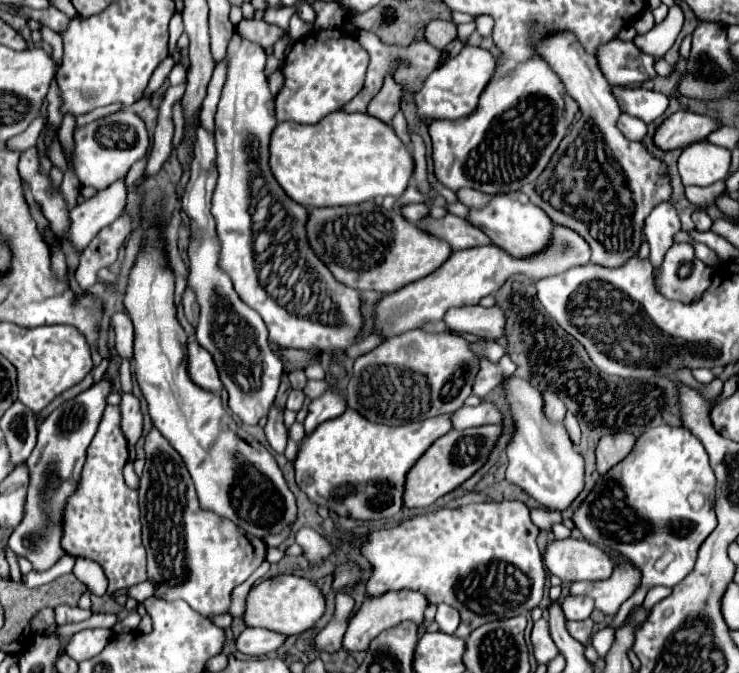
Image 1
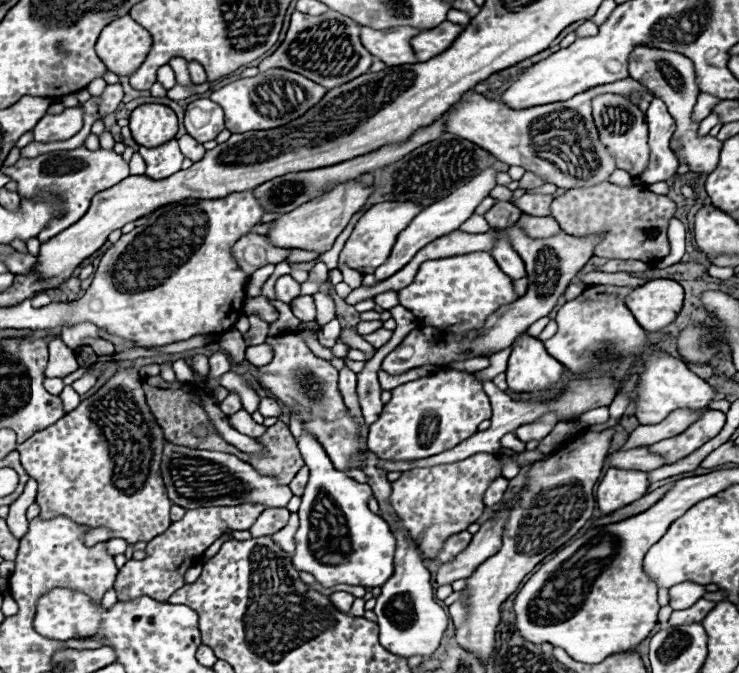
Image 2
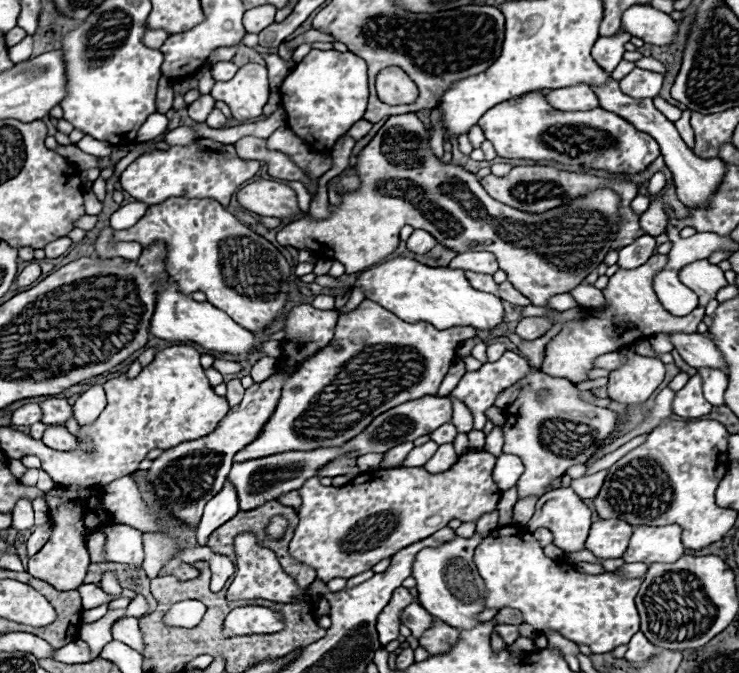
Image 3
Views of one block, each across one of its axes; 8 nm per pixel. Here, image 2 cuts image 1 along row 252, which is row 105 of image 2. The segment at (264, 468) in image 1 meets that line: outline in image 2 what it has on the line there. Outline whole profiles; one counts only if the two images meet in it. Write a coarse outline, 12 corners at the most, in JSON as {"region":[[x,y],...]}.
{"region":[[140,104],[130,114],[136,144],[154,148],[172,140],[172,108]]}

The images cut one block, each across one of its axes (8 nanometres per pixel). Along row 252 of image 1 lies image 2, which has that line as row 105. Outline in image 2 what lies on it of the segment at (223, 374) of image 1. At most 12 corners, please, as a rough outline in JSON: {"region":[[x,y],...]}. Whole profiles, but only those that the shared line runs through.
{"region":[[208,98],[186,108],[184,126],[204,144],[224,130],[224,112]]}

